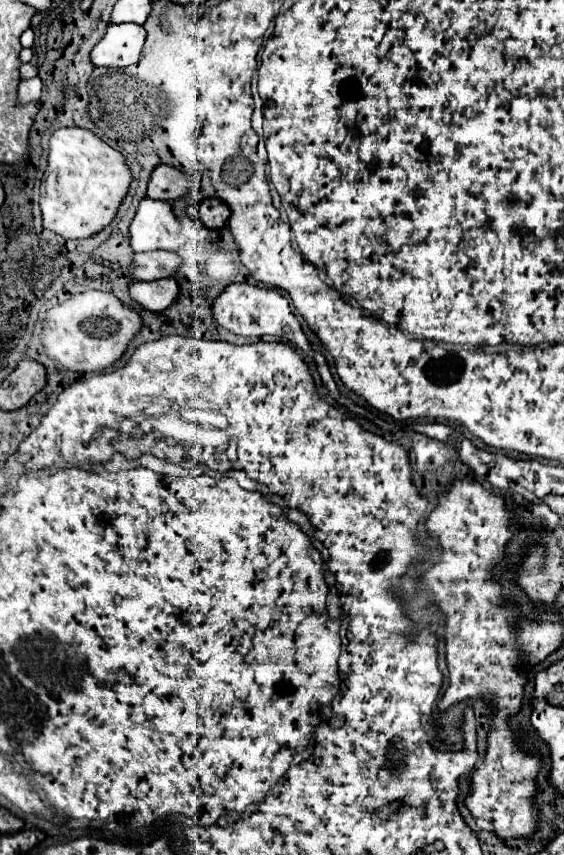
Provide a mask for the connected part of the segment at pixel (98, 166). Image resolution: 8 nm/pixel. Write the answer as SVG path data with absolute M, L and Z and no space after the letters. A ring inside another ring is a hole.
M57 129L49 139L49 165L41 181L43 227L65 239L99 233L115 217L129 183L131 171L119 151L87 129Z

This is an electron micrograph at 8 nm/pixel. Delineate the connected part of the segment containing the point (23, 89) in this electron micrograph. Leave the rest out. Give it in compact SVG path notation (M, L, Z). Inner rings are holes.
M39 77L21 81L21 85L19 85L19 99L23 103L33 101L33 99L39 99L39 95L41 95L41 79Z

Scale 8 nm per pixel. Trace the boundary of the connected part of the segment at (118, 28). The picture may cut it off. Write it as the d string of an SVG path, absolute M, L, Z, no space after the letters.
M135 23L109 25L103 39L93 47L95 67L127 67L139 61L145 43L145 29Z

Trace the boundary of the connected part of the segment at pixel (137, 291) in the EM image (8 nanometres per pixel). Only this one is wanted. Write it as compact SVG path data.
M171 277L157 279L157 281L135 281L129 285L127 291L129 291L129 297L147 311L167 309L179 293L177 283Z

